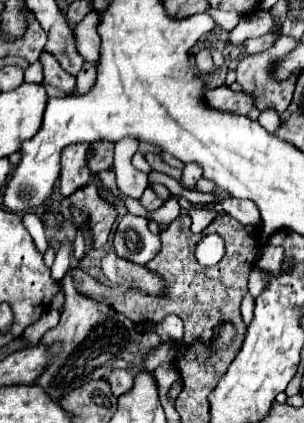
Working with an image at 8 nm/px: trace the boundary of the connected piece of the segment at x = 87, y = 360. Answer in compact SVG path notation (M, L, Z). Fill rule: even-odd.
M70 267L62 279L66 301L60 311L60 323L54 329L50 329L48 333L44 333L44 337L42 337L44 345L62 341L60 353L52 359L50 367L36 381L38 385L44 387L44 391L54 401L60 401L60 397L64 393L72 391L74 387L78 387L82 383L88 383L90 379L106 377L106 373L114 367L116 359L122 359L130 365L140 363L140 359L146 351L150 351L162 343L162 339L154 331L150 331L148 335L138 333L134 329L136 327L134 321L126 319L126 315L118 313L112 305L90 299L88 295L80 293L76 287L76 281L72 277L72 271L74 271L74 267Z

